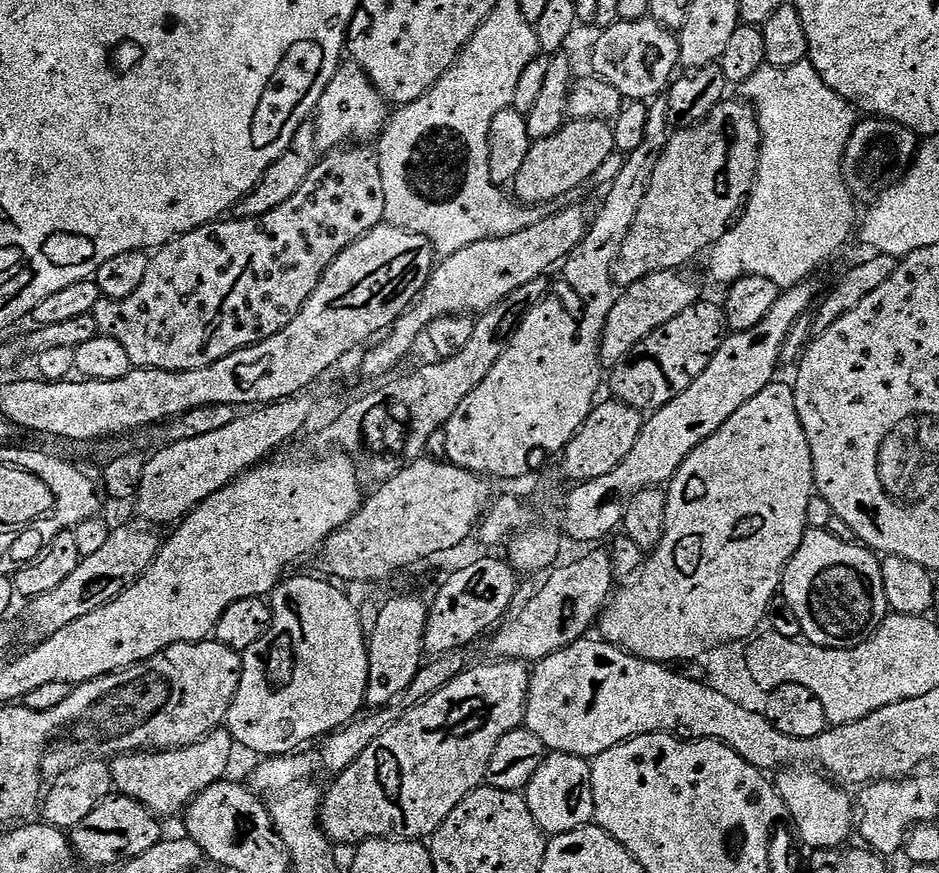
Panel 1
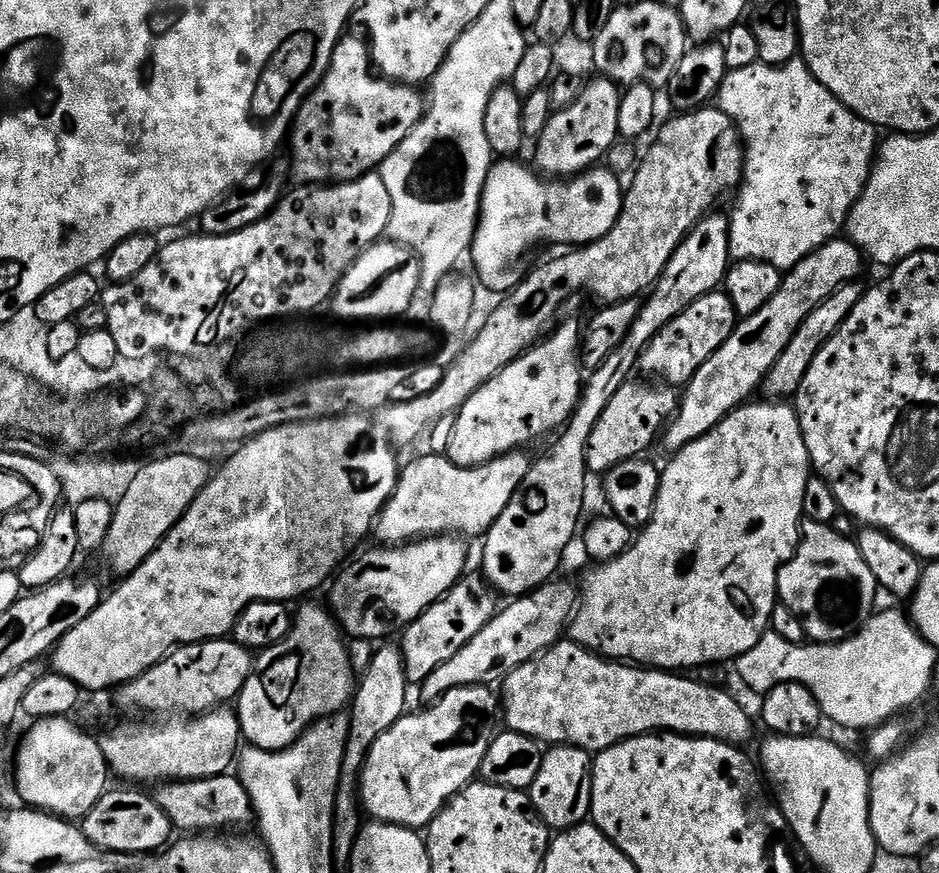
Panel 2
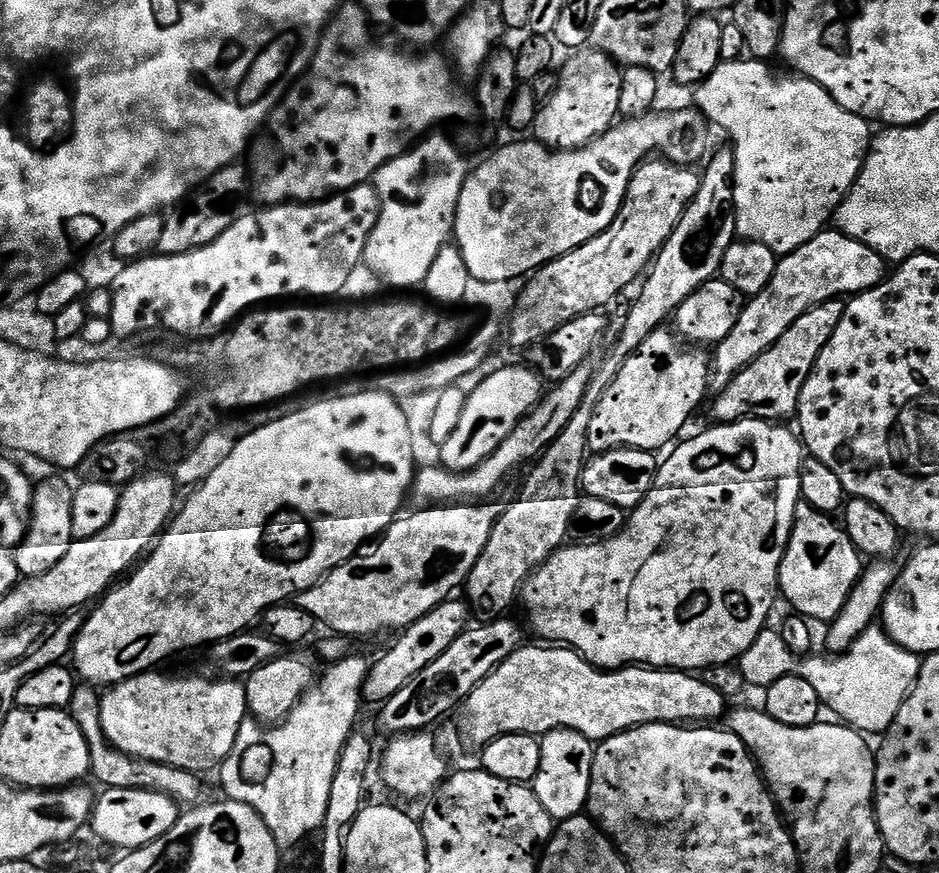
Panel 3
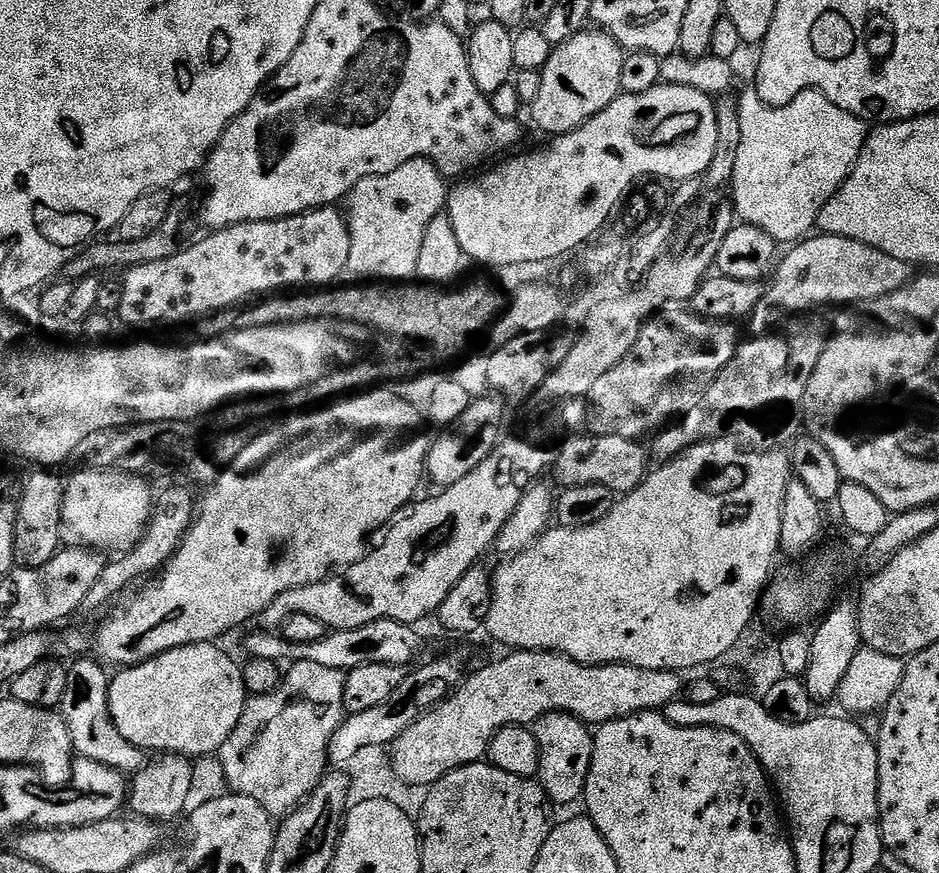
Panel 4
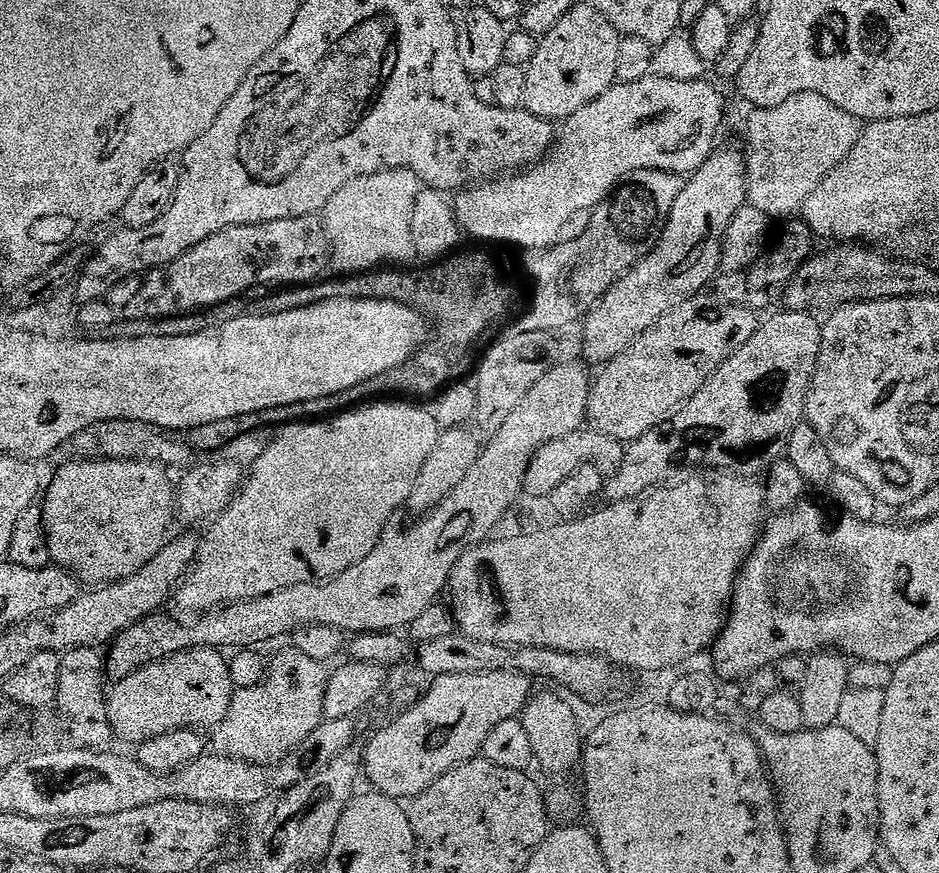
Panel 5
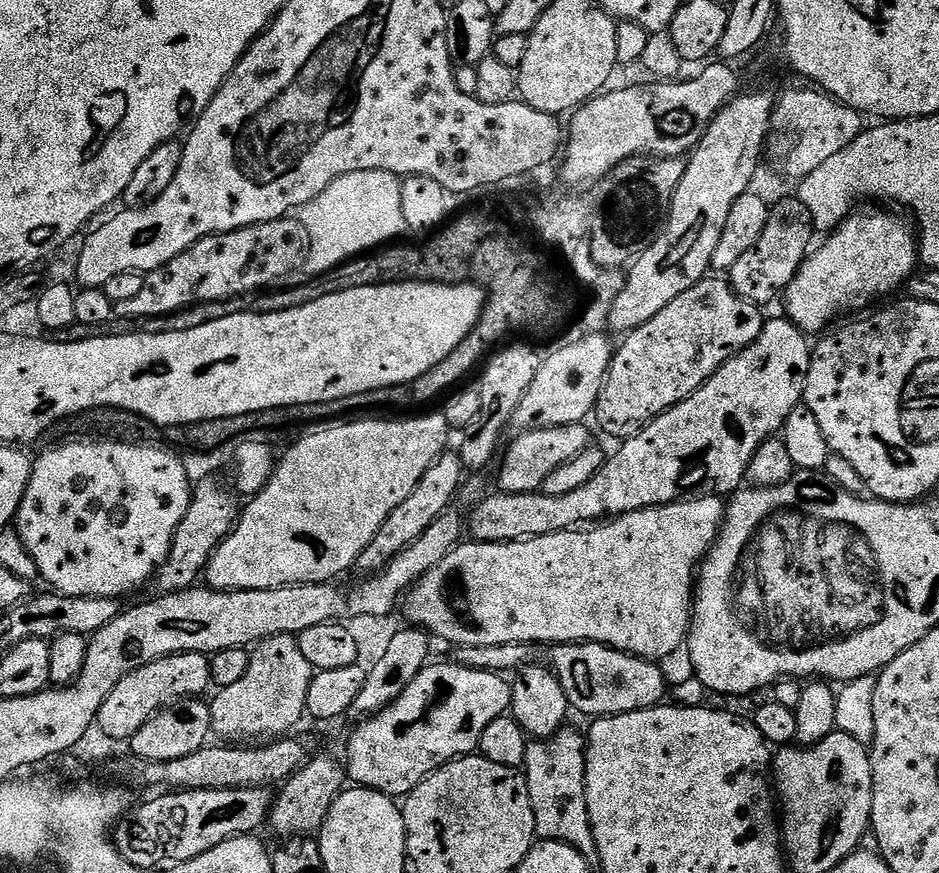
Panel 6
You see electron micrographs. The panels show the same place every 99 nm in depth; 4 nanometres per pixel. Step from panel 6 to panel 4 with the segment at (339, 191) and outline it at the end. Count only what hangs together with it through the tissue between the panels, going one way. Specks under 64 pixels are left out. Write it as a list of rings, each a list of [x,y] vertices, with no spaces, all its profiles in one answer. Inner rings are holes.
[[[411,160],[390,174],[367,176],[346,197],[350,230],[347,271],[376,282],[408,282],[416,276],[426,226],[445,211],[450,191],[445,177],[429,160]]]

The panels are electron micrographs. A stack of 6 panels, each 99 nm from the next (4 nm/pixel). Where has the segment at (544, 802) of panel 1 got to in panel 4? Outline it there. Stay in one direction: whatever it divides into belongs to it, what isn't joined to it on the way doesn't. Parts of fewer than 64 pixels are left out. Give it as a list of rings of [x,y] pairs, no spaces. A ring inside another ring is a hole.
[[[551,712],[534,725],[536,741],[540,747],[538,783],[553,805],[572,804],[581,799],[590,774],[593,733],[589,725],[565,712]]]

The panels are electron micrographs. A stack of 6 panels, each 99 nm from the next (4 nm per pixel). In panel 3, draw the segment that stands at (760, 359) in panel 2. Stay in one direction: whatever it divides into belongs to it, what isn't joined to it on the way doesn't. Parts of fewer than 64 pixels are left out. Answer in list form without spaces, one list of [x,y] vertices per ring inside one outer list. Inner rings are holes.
[[[839,230],[819,232],[806,246],[798,246],[788,256],[779,257],[774,278],[758,295],[751,297],[740,311],[738,322],[724,341],[715,345],[710,360],[710,388],[713,393],[723,392],[754,358],[758,358],[768,348],[794,326],[802,314],[818,308],[827,300],[851,298],[858,292],[865,292],[883,284],[890,272],[889,261],[884,260],[870,246],[858,242]]]

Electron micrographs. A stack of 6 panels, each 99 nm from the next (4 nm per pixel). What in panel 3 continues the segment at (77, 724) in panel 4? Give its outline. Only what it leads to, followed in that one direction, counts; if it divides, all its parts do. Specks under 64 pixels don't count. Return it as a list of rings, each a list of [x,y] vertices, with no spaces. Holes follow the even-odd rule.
[[[78,686],[74,690],[74,698],[70,705],[70,711],[74,722],[82,730],[86,738],[86,746],[90,750],[90,766],[92,767],[91,779],[96,779],[104,788],[117,788],[118,790],[150,790],[166,794],[171,800],[181,806],[192,806],[201,799],[201,777],[195,772],[187,772],[181,768],[175,768],[162,762],[150,762],[139,760],[136,756],[128,756],[119,752],[106,738],[102,730],[102,718],[100,717],[101,693],[92,686]]]

